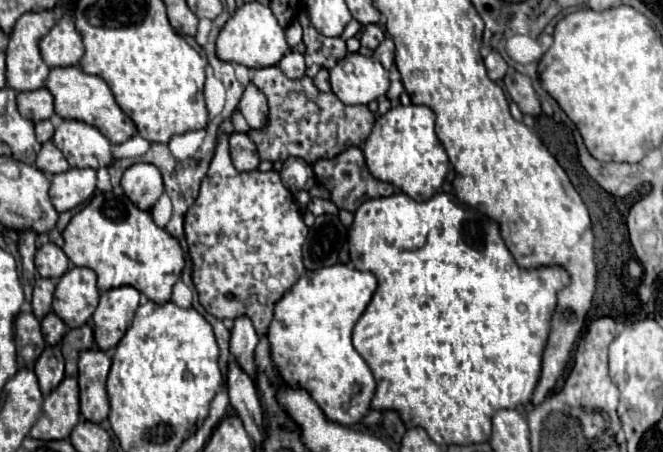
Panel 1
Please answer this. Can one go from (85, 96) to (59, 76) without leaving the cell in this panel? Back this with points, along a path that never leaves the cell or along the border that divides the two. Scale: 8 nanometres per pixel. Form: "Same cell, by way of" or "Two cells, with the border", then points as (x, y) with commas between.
Same cell, by way of (77, 90)

